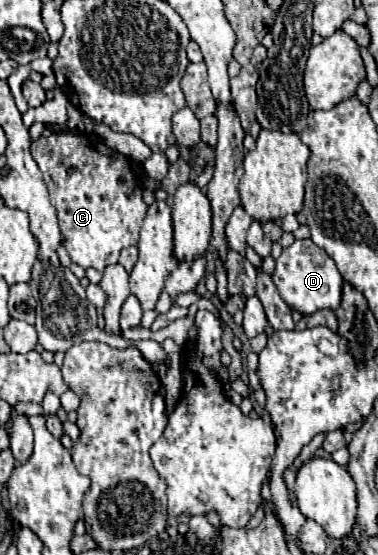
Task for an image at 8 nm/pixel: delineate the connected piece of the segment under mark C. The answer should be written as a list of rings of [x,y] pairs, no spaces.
[[[54,132],[48,138],[38,138],[36,142],[32,142],[32,156],[44,174],[44,182],[48,184],[50,200],[60,222],[62,244],[68,250],[72,262],[80,264],[82,268],[92,266],[98,272],[104,272],[108,264],[118,262],[122,248],[138,244],[138,232],[148,206],[142,200],[142,182],[126,156],[118,154],[116,150],[108,148],[88,134],[72,132]]]

